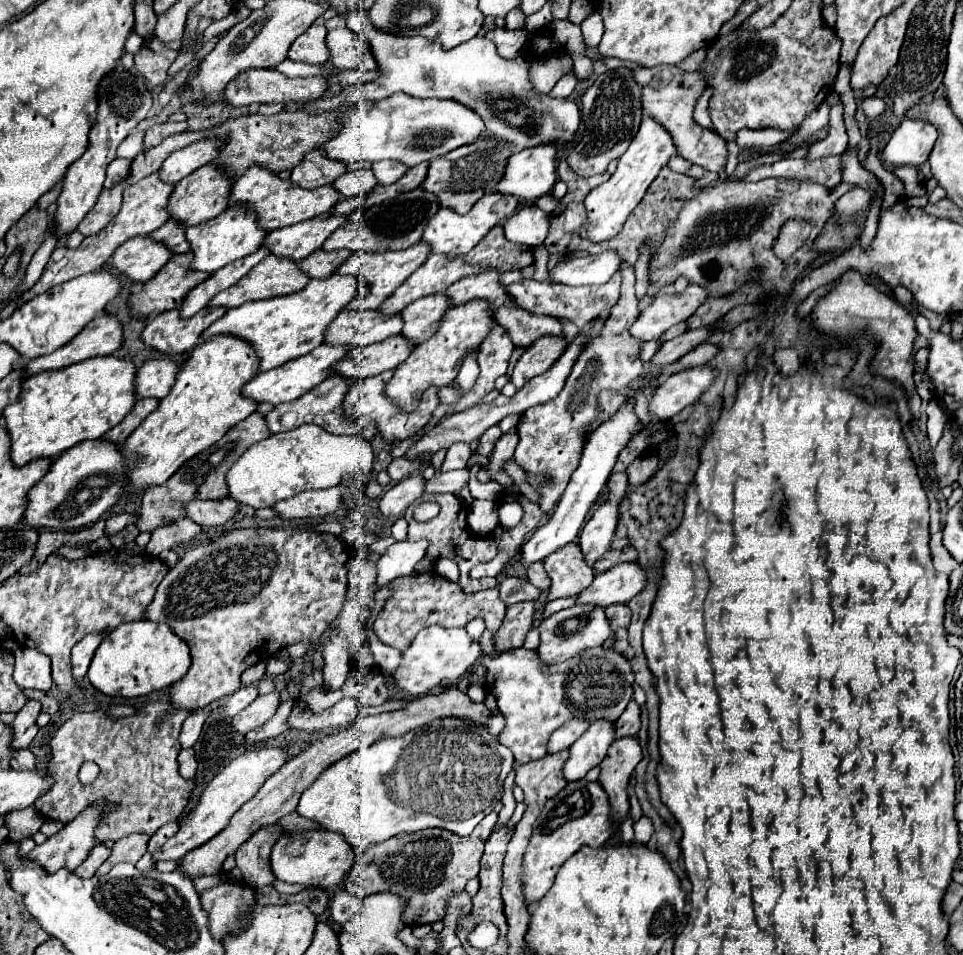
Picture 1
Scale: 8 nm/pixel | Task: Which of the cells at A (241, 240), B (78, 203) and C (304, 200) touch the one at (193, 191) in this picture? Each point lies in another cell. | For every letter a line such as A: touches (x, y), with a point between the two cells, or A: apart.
A: touches (208, 219)
B: apart
C: touches (230, 191)

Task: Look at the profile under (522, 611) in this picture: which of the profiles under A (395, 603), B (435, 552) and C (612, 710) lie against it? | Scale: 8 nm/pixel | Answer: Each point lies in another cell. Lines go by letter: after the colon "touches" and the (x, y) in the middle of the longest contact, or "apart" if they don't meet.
A: touches (503, 621)
B: apart
C: touches (511, 648)

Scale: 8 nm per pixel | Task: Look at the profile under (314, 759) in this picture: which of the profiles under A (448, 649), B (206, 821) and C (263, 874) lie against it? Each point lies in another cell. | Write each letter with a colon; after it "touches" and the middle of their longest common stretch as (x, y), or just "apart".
A: touches (419, 696)
B: touches (234, 813)
C: touches (251, 835)

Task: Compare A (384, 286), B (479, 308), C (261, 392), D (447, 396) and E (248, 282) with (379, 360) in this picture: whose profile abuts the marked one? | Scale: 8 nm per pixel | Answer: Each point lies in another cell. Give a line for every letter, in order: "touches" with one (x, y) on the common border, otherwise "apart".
A: apart
B: touches (405, 358)
C: touches (341, 359)
D: apart
E: apart

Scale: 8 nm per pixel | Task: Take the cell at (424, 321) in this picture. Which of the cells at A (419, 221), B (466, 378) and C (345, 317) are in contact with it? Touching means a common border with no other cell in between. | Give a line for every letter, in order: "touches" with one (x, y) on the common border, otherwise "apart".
A: apart
B: apart
C: touches (402, 321)

